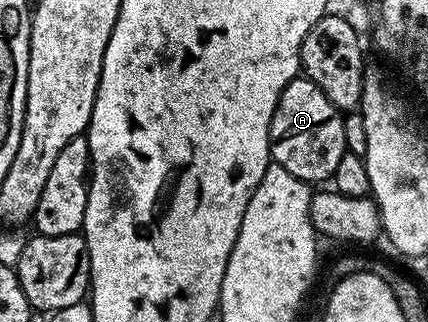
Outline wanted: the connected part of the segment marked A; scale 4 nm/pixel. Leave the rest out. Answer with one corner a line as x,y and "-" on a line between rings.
297,76
282,92
268,133
268,153
286,172
298,176
304,182
327,183
338,168
338,160
346,153
344,145
344,114
322,96
310,79

